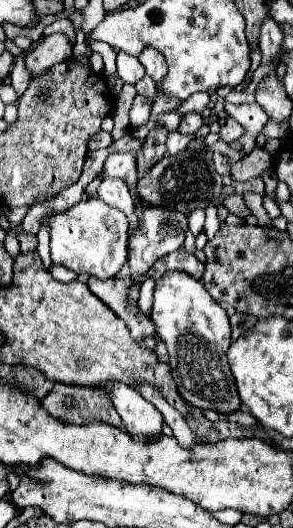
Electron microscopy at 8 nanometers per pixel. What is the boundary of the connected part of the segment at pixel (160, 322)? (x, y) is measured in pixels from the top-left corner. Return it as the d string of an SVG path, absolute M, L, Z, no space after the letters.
M169 271L161 279L155 281L155 293L153 293L153 309L151 309L151 321L155 323L157 337L167 345L169 349L169 367L171 375L175 379L175 385L179 389L179 395L197 409L213 409L221 415L231 415L241 409L241 401L237 395L237 385L233 379L233 373L227 363L227 349L231 343L231 327L227 313L219 307L219 303L207 293L201 281L193 279L187 273L181 271Z

